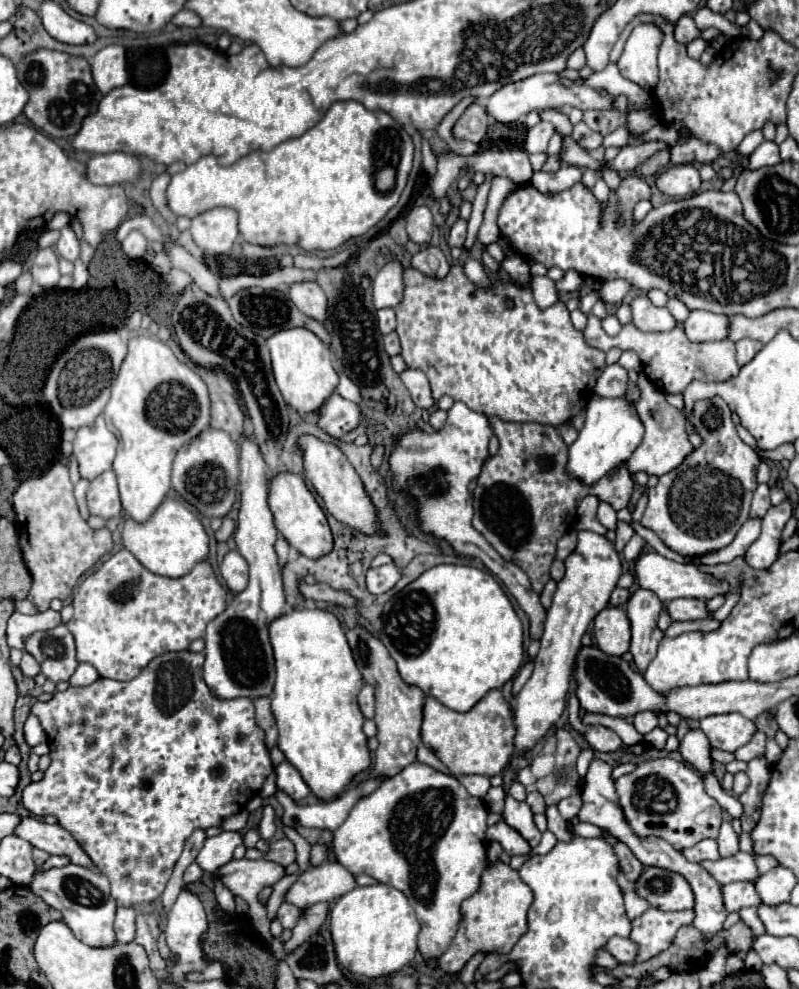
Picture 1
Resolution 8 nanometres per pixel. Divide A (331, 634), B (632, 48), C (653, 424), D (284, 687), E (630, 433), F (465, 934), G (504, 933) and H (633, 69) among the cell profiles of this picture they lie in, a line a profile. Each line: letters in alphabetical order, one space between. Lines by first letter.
A D
B H
C
E
F G

